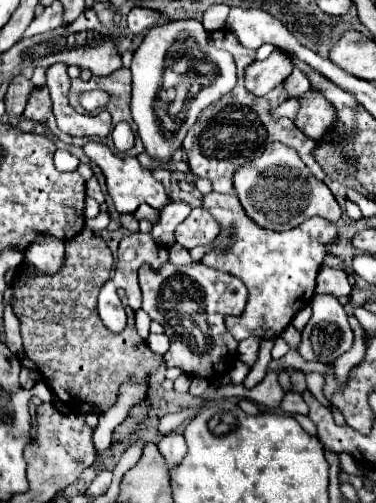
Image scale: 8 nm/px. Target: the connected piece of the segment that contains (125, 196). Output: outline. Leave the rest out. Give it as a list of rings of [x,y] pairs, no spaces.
[[[90,141],[84,145],[86,155],[96,161],[106,177],[106,185],[108,185],[108,193],[116,205],[118,213],[134,213],[142,203],[148,203],[150,207],[162,211],[168,205],[168,193],[162,187],[162,183],[158,183],[152,173],[148,169],[144,169],[136,157],[118,157],[114,155],[106,145],[100,145],[96,141]]]

